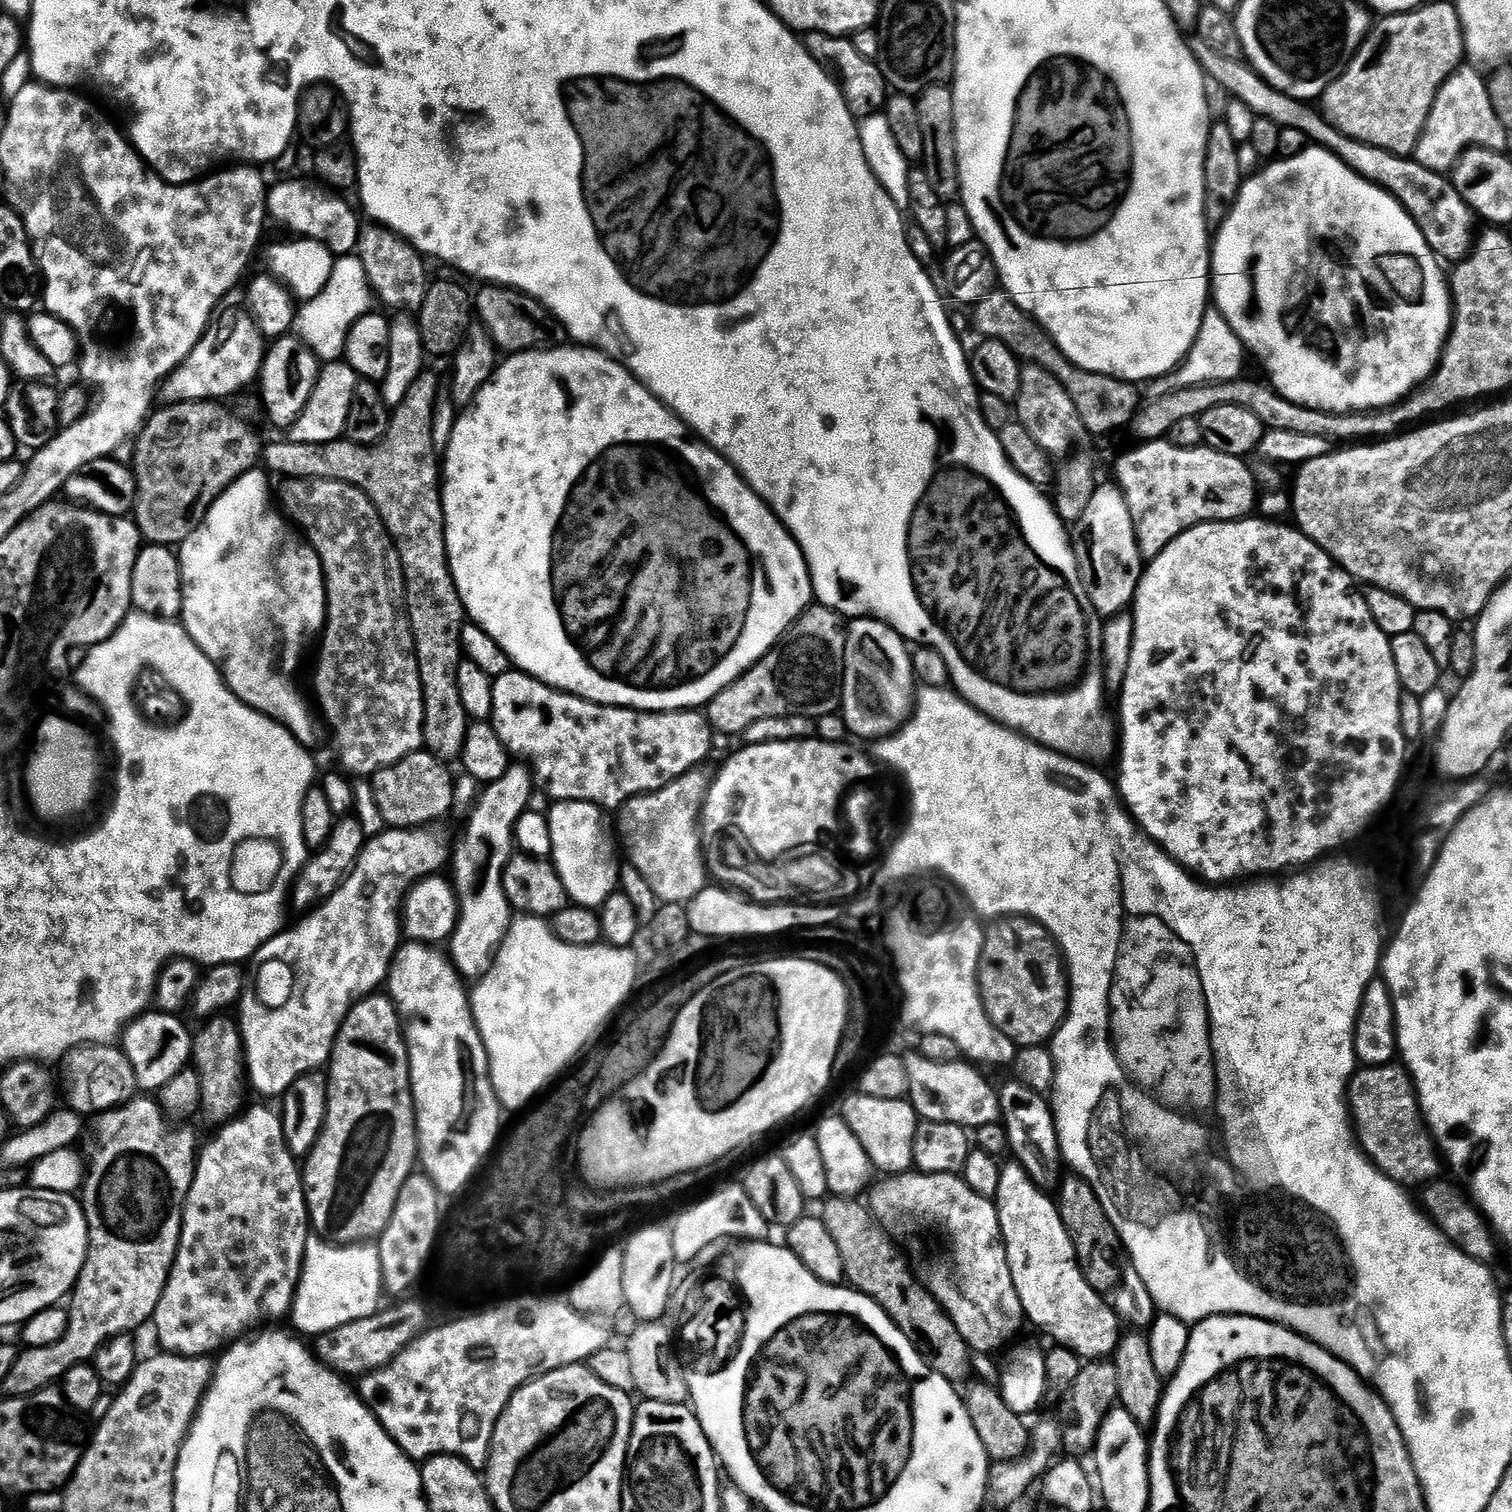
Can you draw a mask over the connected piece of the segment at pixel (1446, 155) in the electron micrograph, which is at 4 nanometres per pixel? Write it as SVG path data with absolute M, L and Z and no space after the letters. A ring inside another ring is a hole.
M1461 66L1440 88L1436 95L1434 106L1430 110L1430 118L1422 130L1420 140L1416 143L1414 159L1416 163L1423 164L1425 168L1441 174L1448 174L1455 169L1456 161L1470 148L1493 148L1496 152L1504 152L1507 149L1510 133L1498 122L1498 114L1494 114L1494 106L1490 102L1487 79L1479 76L1469 66Z

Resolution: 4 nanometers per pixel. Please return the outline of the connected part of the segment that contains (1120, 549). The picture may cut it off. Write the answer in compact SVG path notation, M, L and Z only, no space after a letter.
M1101 483L1094 488L1090 502L1074 523L1074 551L1080 571L1080 588L1090 608L1092 603L1091 611L1096 611L1100 618L1117 616L1125 611L1136 599L1146 561L1138 546L1130 506L1124 491L1115 483Z

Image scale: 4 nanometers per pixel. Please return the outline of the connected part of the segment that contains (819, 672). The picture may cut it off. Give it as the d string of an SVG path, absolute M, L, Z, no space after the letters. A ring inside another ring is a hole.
M809 606L788 632L770 651L752 667L744 672L730 686L726 686L706 706L709 724L717 733L739 737L753 722L761 718L782 718L783 716L821 716L835 713L841 707L841 684L844 672L844 640L846 628L840 613L823 606Z

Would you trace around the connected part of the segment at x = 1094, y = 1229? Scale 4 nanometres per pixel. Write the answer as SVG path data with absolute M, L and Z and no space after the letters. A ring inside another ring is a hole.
M1079 1178L1065 1179L1059 1185L1058 1207L1060 1217L1066 1230L1072 1233L1072 1242L1076 1247L1076 1260L1080 1263L1086 1282L1095 1292L1101 1294L1115 1293L1121 1283L1122 1245L1116 1235L1110 1218L1104 1213L1104 1207L1096 1197L1092 1186ZM1109 1292L1109 1293L1108 1293Z

